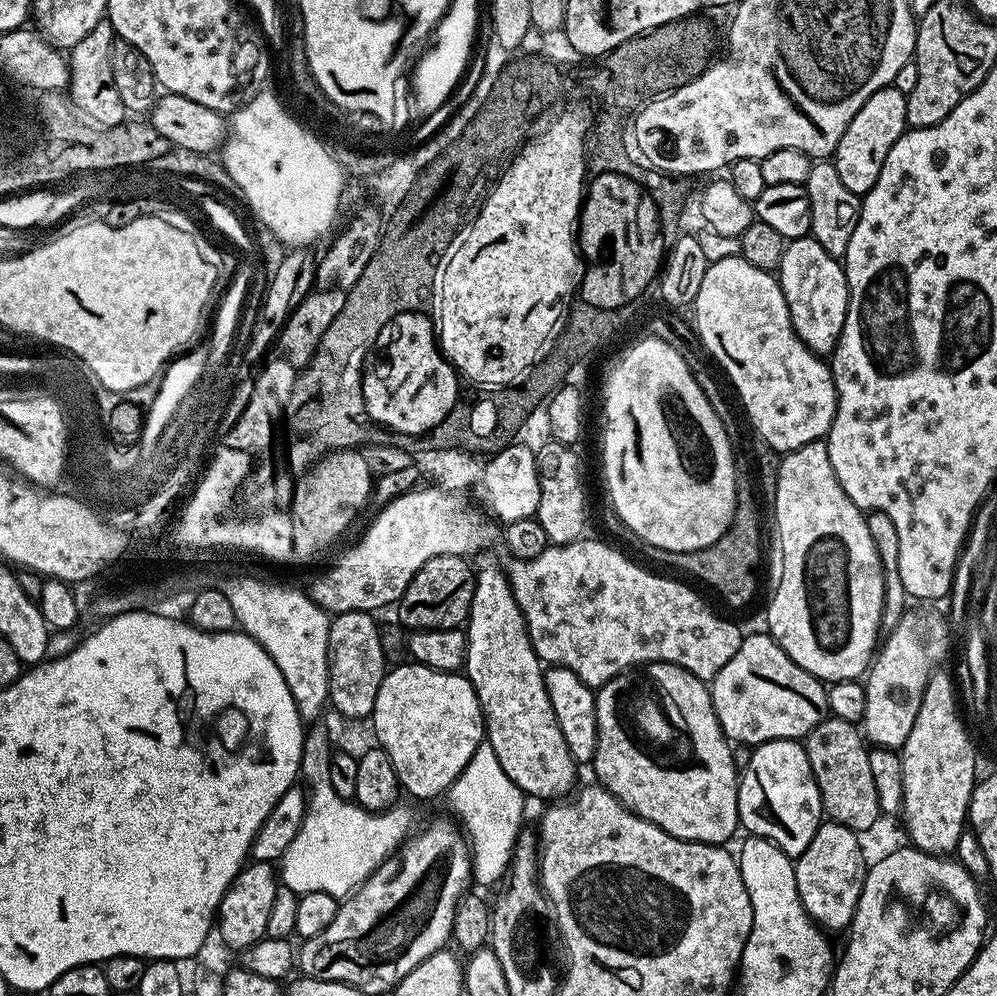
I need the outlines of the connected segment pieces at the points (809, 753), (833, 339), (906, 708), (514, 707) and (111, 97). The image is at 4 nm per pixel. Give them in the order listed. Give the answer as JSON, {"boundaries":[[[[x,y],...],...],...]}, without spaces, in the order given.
{"boundaries":[[[[829,715],[803,737],[802,743],[806,758],[810,758],[810,770],[818,786],[823,815],[856,833],[869,829],[882,813],[874,773],[870,771],[870,748],[861,729],[853,721]]],[[[790,240],[784,245],[778,279],[800,341],[817,356],[831,357],[840,341],[848,313],[848,279],[844,277],[843,263],[826,254],[817,240]]],[[[912,607],[883,637],[863,681],[862,732],[867,743],[877,748],[903,748],[906,738],[910,738],[910,730],[914,730],[914,718],[928,680],[943,665],[940,663],[948,652],[947,622],[932,609],[935,607]]],[[[481,567],[477,571],[476,589],[466,621],[466,635],[468,649],[463,671],[476,691],[476,697],[484,713],[486,741],[494,748],[494,754],[497,755],[502,770],[520,787],[525,797],[567,797],[577,787],[578,765],[566,746],[566,738],[562,738],[562,730],[558,730],[558,718],[554,718],[554,706],[550,706],[550,698],[546,694],[545,669],[530,642],[528,623],[514,598],[512,584],[508,581],[503,567]]],[[[108,19],[98,22],[82,42],[78,42],[67,53],[68,61],[68,87],[67,95],[73,105],[91,123],[99,124],[102,128],[118,126],[125,123],[126,109],[122,98],[118,94],[118,86],[114,86],[114,70],[112,69],[112,46],[114,33],[112,24]]]]}

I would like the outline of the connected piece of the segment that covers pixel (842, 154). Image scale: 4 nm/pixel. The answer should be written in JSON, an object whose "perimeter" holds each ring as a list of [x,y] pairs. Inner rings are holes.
{"perimeter":[[[889,86],[870,94],[870,98],[866,98],[862,110],[858,110],[858,114],[854,114],[854,118],[850,118],[850,126],[846,126],[836,147],[834,163],[838,170],[838,178],[842,178],[846,190],[850,190],[855,196],[862,198],[872,189],[874,182],[878,182],[878,174],[882,174],[882,162],[886,162],[886,154],[890,154],[890,146],[894,146],[894,142],[898,142],[898,138],[906,131],[907,101],[905,93],[900,92],[894,86]]]}

